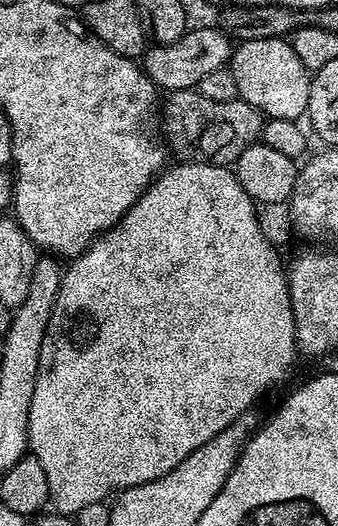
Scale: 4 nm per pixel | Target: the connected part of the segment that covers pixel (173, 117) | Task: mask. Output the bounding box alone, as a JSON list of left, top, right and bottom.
[162,89,266,167]

